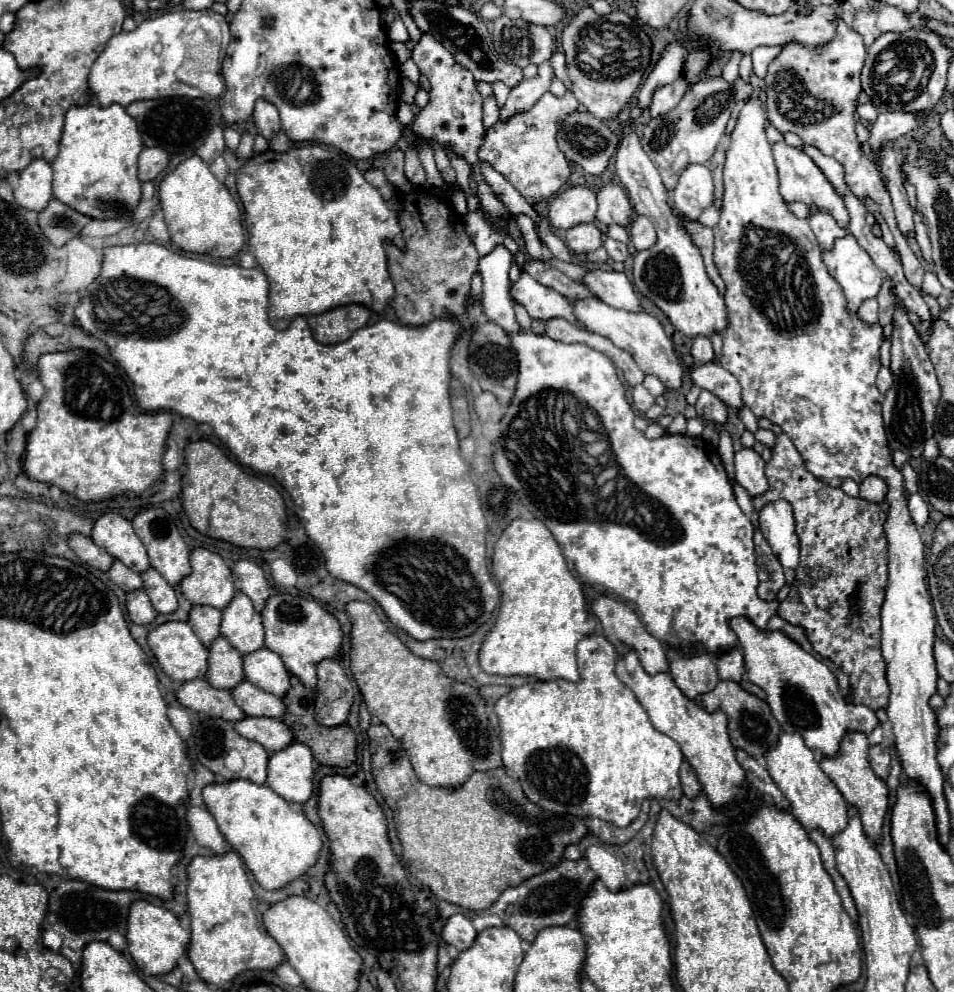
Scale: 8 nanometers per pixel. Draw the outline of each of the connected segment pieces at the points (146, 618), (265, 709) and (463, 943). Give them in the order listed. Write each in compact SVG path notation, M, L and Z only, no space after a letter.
M135 590L127 594L127 610L129 610L129 618L135 624L151 624L157 618L157 610L153 608L149 596L143 590Z
M249 680L241 682L237 688L231 690L237 706L247 714L247 716L257 716L257 718L281 718L285 712L283 700L259 690L253 686Z
M455 914L455 916L451 916L451 918L447 920L447 924L445 924L441 936L443 936L443 940L445 940L447 944L451 944L451 946L455 946L459 952L463 952L463 950L467 950L467 948L475 942L477 930L473 928L473 924L471 924L469 918L465 918L463 914Z

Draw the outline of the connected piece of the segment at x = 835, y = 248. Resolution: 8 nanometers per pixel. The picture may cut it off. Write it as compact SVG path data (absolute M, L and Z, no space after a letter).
M847 234L843 238L837 238L829 250L823 250L823 262L825 262L827 270L829 270L829 274L843 286L843 292L845 292L845 298L847 298L847 304L849 304L849 310L857 312L857 308L861 306L863 300L875 298L879 294L881 282L885 278L885 272L879 270L873 264L871 256L859 246L859 242L857 242L855 236Z

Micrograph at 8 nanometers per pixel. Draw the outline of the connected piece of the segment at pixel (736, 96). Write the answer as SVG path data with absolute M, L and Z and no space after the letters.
M705 76L685 92L683 100L667 114L651 118L643 130L643 150L655 164L663 184L671 192L683 170L691 164L707 164L713 156L719 138L725 134L727 120L737 102L751 96L751 84L737 76L735 82L725 82L721 76Z

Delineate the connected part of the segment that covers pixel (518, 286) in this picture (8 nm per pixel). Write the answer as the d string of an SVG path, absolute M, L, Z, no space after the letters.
M521 272L519 280L511 284L511 296L513 296L513 300L515 300L517 304L521 304L521 306L529 312L531 318L537 318L537 320L565 318L565 320L569 320L571 324L577 324L577 326L579 326L579 322L575 322L575 316L571 314L571 302L567 302L567 298L561 296L559 292L555 292L553 288L547 288L547 286L539 284L537 280L533 280L527 272Z

